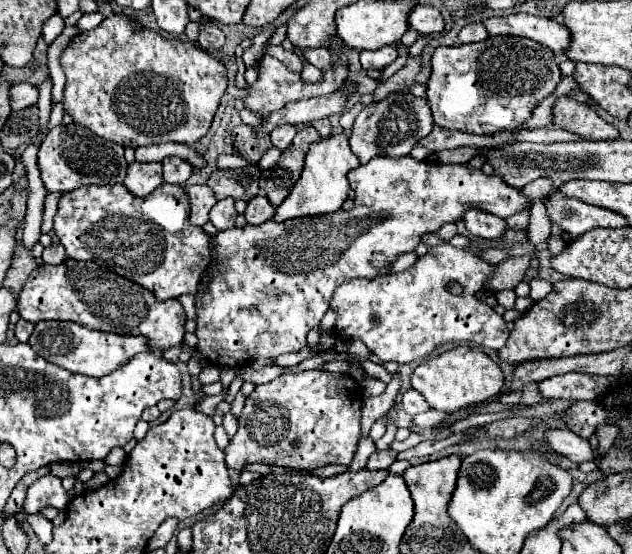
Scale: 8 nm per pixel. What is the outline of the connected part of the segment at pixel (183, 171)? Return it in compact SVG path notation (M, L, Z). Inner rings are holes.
M168 156L166 160L162 160L162 166L164 166L164 182L170 182L170 184L184 184L190 174L192 174L192 168L190 164L186 164L184 160L178 160L178 156Z

